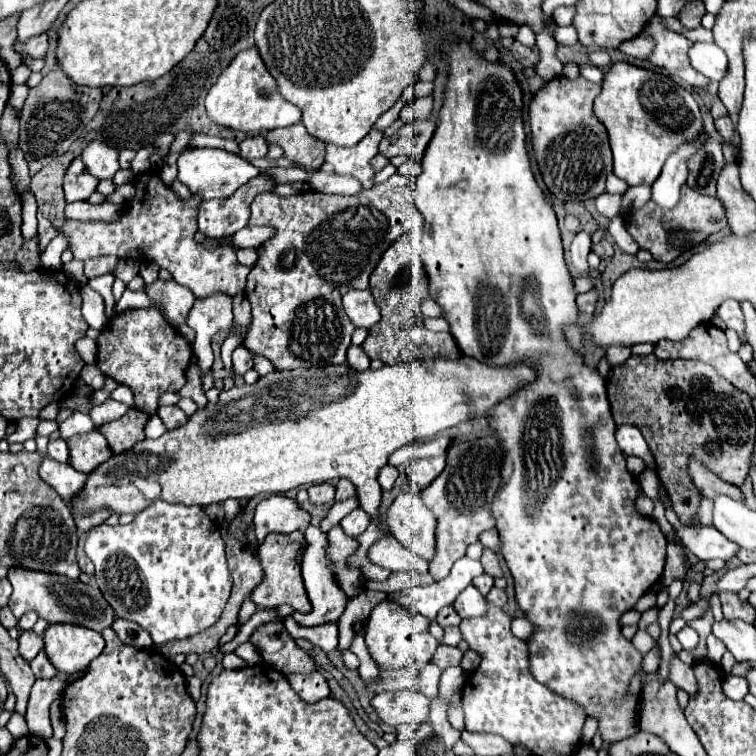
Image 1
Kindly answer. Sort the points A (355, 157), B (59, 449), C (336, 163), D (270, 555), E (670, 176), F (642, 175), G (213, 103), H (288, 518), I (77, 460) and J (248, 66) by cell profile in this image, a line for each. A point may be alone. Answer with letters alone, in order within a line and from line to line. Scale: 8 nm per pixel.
A C
B
D
E
F
G J
H
I

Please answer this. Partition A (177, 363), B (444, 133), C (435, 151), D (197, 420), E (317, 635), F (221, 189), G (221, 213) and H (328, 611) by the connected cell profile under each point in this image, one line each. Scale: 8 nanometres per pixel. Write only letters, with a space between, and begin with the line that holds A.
A
B C
D
E
F
G
H

